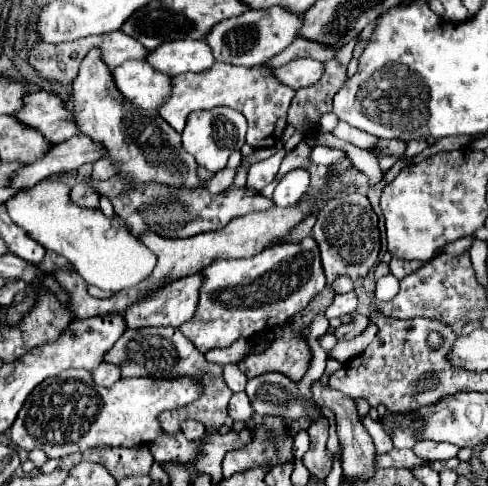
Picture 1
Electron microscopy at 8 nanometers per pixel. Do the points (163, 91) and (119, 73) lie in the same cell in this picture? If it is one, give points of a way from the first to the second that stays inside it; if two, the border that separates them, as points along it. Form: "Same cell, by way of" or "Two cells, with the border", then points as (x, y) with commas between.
Same cell, by way of (137, 90)

